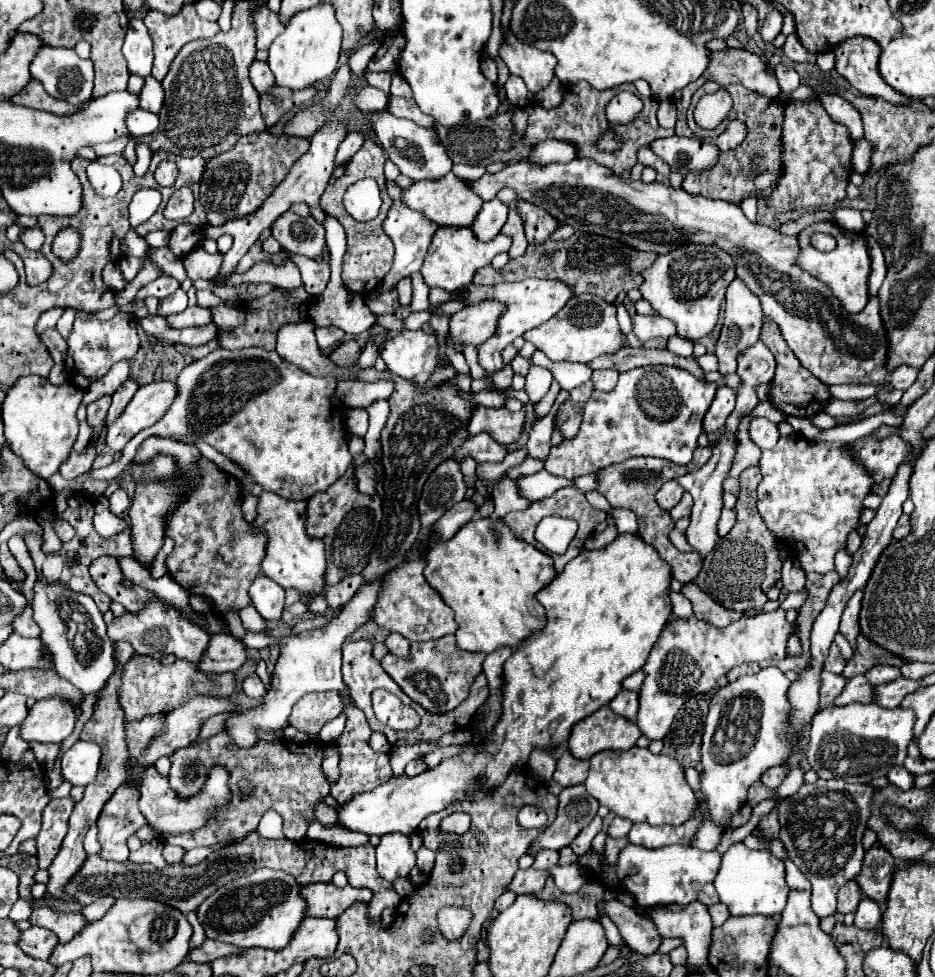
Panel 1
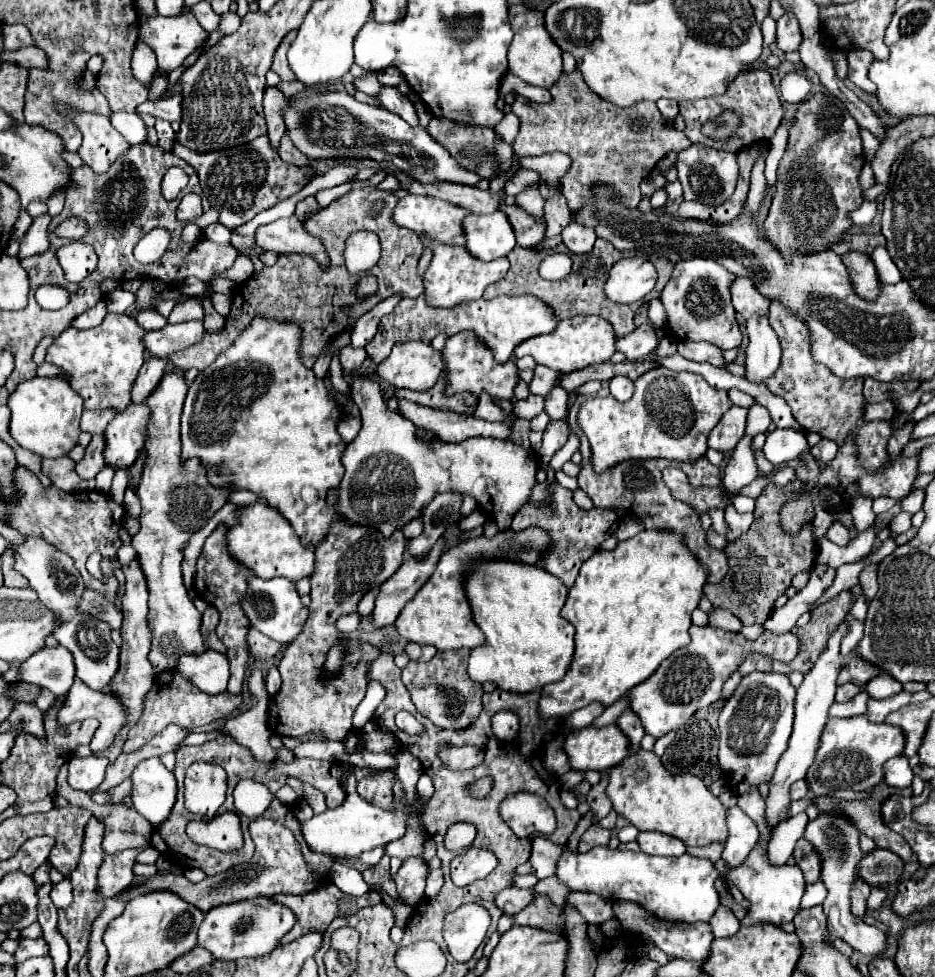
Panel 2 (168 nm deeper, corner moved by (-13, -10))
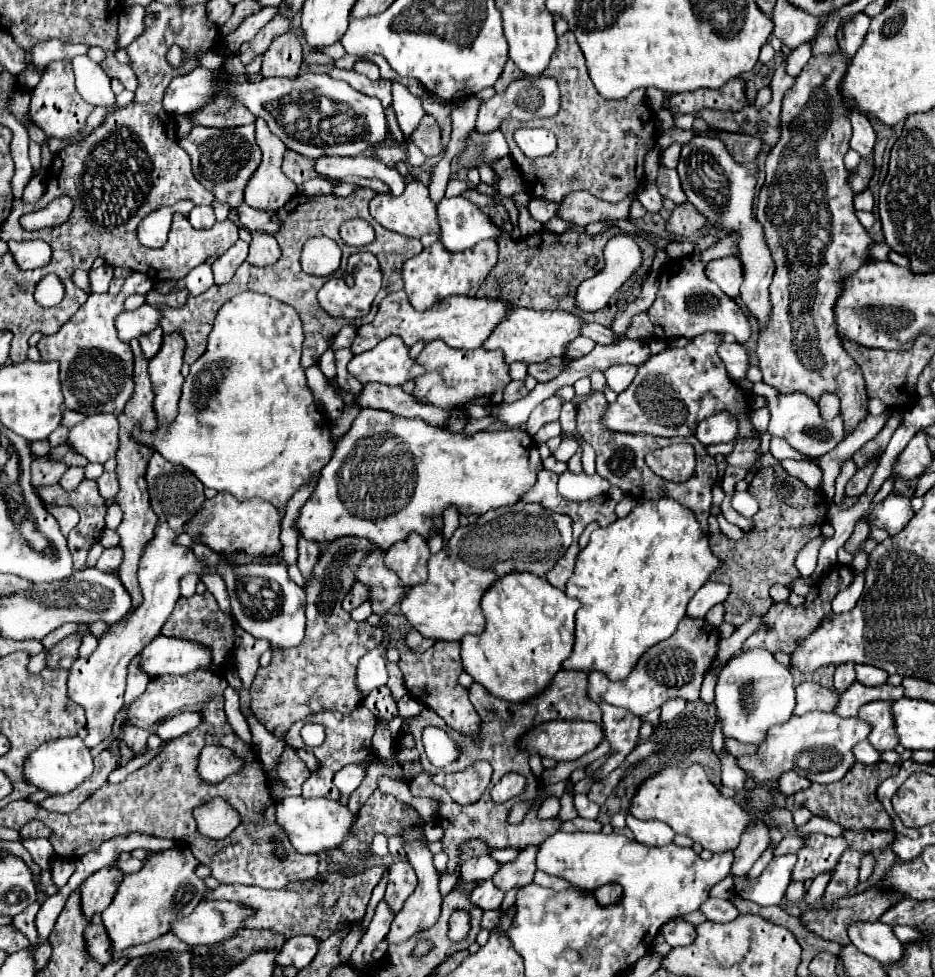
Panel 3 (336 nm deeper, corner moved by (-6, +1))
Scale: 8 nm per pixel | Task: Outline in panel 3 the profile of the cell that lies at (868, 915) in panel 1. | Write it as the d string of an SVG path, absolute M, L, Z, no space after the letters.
M864 855L860 865L860 883L866 883L874 871L874 855Z

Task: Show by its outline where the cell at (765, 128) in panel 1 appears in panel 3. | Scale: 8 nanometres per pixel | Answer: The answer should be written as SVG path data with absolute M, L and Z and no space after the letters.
M688 201L682 205L676 205L676 209L672 211L666 229L674 235L692 235L694 231L704 227L704 217L702 213L698 213L694 209L694 205L690 205Z

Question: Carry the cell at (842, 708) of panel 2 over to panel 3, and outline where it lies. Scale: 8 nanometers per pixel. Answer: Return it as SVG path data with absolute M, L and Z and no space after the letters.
M804 681L796 687L796 709L794 715L804 715L808 711L834 711L840 693L818 685L816 681Z

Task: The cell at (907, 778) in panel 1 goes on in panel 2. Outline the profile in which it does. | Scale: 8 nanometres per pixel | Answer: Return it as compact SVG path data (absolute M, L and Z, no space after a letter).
M897 756L893 760L887 760L883 764L883 782L895 788L907 788L911 786L913 780L913 770L909 766L909 760L903 756Z

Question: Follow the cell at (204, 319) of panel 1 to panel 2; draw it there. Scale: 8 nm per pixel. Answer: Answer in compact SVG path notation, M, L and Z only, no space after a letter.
M191 320L191 322L181 322L181 324L167 324L161 330L145 332L141 342L155 356L169 356L169 354L201 340L203 332L205 332L205 328L203 328L201 320Z

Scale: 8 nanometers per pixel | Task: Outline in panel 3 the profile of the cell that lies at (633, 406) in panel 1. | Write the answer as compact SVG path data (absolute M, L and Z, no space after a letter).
M702 333L694 337L682 349L664 349L658 355L652 355L646 363L638 367L638 373L630 387L622 391L614 403L608 405L602 415L602 423L610 431L618 433L646 433L654 437L690 437L696 433L696 427L702 419L730 411L740 421L740 431L736 437L734 451L725 457L729 465L750 467L760 457L758 439L752 439L756 433L748 421L750 405L748 395L734 385L728 377L724 363L720 361L716 347L722 341L718 333Z

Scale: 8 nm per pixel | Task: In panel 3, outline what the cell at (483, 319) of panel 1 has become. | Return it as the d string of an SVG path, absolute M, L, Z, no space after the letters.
M430 341L416 357L416 361L426 369L426 373L416 379L414 395L446 411L450 411L454 405L468 405L468 403L498 405L502 403L500 395L504 387L512 381L500 349L494 349L494 351L454 349L454 347L448 347L444 341Z

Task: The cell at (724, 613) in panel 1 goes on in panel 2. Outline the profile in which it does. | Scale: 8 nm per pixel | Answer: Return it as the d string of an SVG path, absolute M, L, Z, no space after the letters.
M719 608L709 614L709 624L721 630L729 630L729 632L741 630L741 620L737 620L737 616L733 616L729 610L719 610Z

